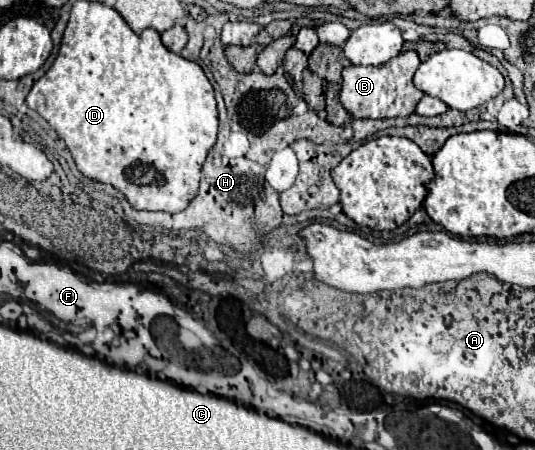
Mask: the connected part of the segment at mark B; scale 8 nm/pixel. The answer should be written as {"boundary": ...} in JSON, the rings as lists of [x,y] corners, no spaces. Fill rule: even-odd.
{"boundary":[[[401,52],[381,66],[349,66],[343,70],[341,104],[353,118],[395,118],[415,112],[423,92],[415,88],[413,74],[419,66],[417,52]]]}

